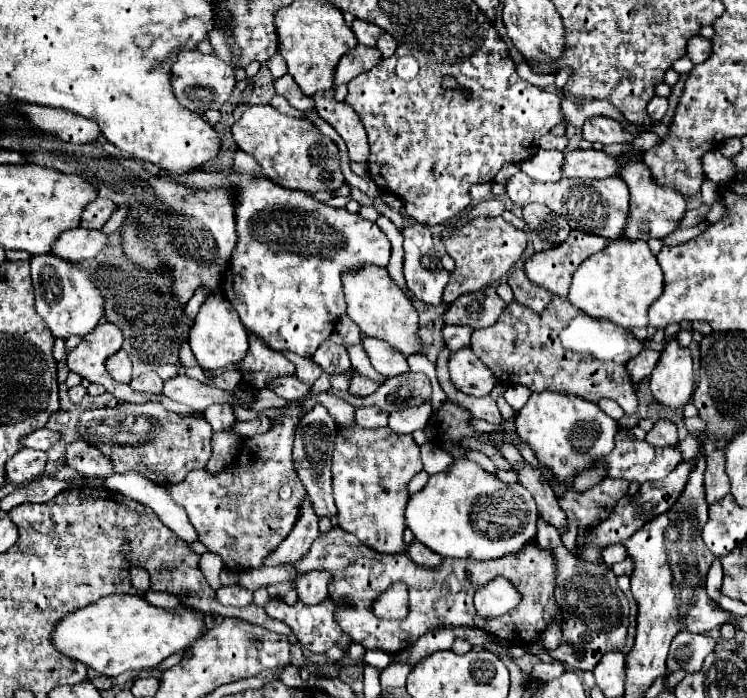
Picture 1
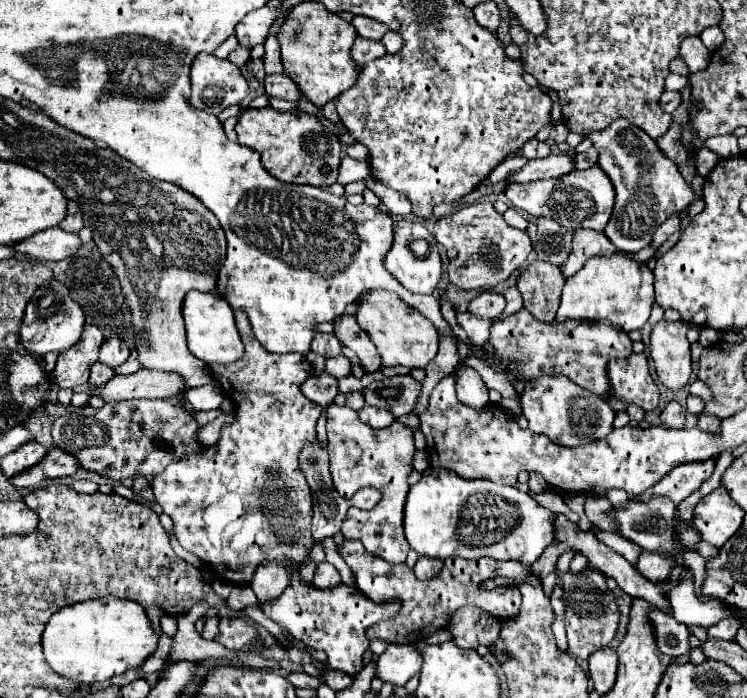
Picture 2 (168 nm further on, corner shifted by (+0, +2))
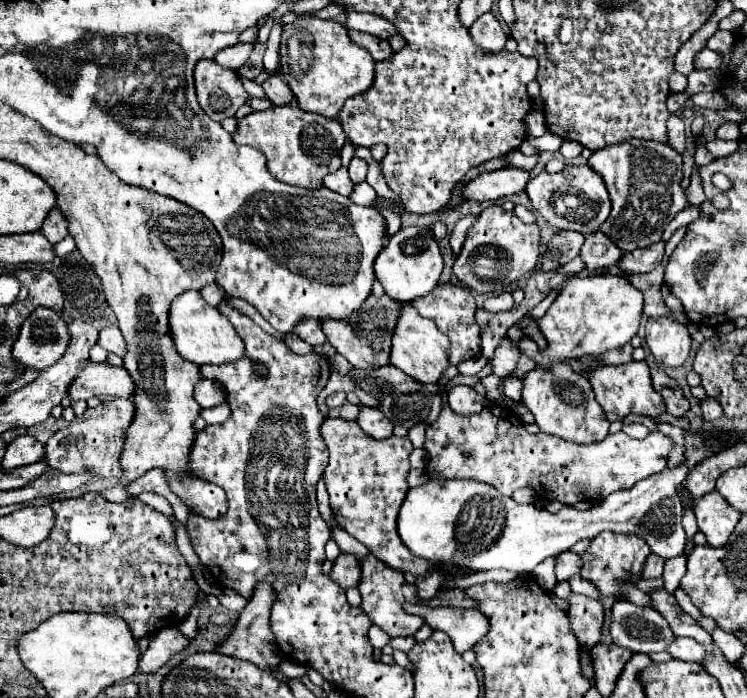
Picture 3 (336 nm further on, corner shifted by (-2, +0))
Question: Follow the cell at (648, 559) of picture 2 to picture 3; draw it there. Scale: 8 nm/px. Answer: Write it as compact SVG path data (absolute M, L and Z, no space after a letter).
M678 555L674 559L668 559L666 565L664 565L664 575L662 575L664 587L670 593L674 593L678 589L680 579L684 577L684 573L686 573L686 557L684 555Z

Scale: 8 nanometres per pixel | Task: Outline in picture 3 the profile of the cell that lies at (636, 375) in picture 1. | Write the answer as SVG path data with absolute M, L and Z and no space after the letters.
M630 361L626 365L596 369L590 373L590 383L592 383L592 389L596 393L596 401L606 411L608 421L616 421L616 419L622 421L630 413L638 413L638 415L646 415L646 417L658 417L666 411L662 397L652 387L650 367L646 361Z

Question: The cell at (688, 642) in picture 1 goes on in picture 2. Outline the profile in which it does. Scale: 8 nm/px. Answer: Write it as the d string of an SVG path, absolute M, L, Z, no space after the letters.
M658 609L648 611L648 619L652 619L652 629L656 633L656 645L664 655L680 657L688 653L688 635L690 633L686 625L664 615Z

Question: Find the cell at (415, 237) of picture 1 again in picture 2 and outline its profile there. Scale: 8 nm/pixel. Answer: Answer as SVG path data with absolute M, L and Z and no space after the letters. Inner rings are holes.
M398 221L394 225L394 243L392 243L392 249L388 251L388 257L384 257L384 267L392 273L392 277L404 289L408 289L412 293L422 293L422 295L434 293L434 289L436 289L436 285L440 281L440 275L442 275L442 259L440 259L440 253L438 253L438 241L430 235L430 231L422 223ZM418 239L424 239L428 243L428 251L422 257L418 257L412 251L412 243L418 241Z

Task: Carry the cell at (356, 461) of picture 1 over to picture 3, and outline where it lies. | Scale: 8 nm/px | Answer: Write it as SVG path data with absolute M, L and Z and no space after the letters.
M328 417L322 423L322 437L330 449L330 463L324 471L326 489L330 495L330 507L334 509L340 527L350 533L354 539L364 543L378 559L382 559L388 567L394 567L402 573L424 575L434 567L440 567L442 573L448 575L468 575L470 569L452 563L430 563L412 555L410 549L404 547L396 519L400 513L400 505L406 499L408 483L406 477L410 473L408 455L412 453L412 443L408 437L388 437L388 439L370 439L356 421L332 419Z

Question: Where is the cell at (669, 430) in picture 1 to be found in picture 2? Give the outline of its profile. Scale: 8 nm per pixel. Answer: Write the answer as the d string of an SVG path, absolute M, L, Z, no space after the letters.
M670 401L664 409L662 409L662 423L668 427L682 427L684 419L686 419L686 409L678 403L678 401Z

